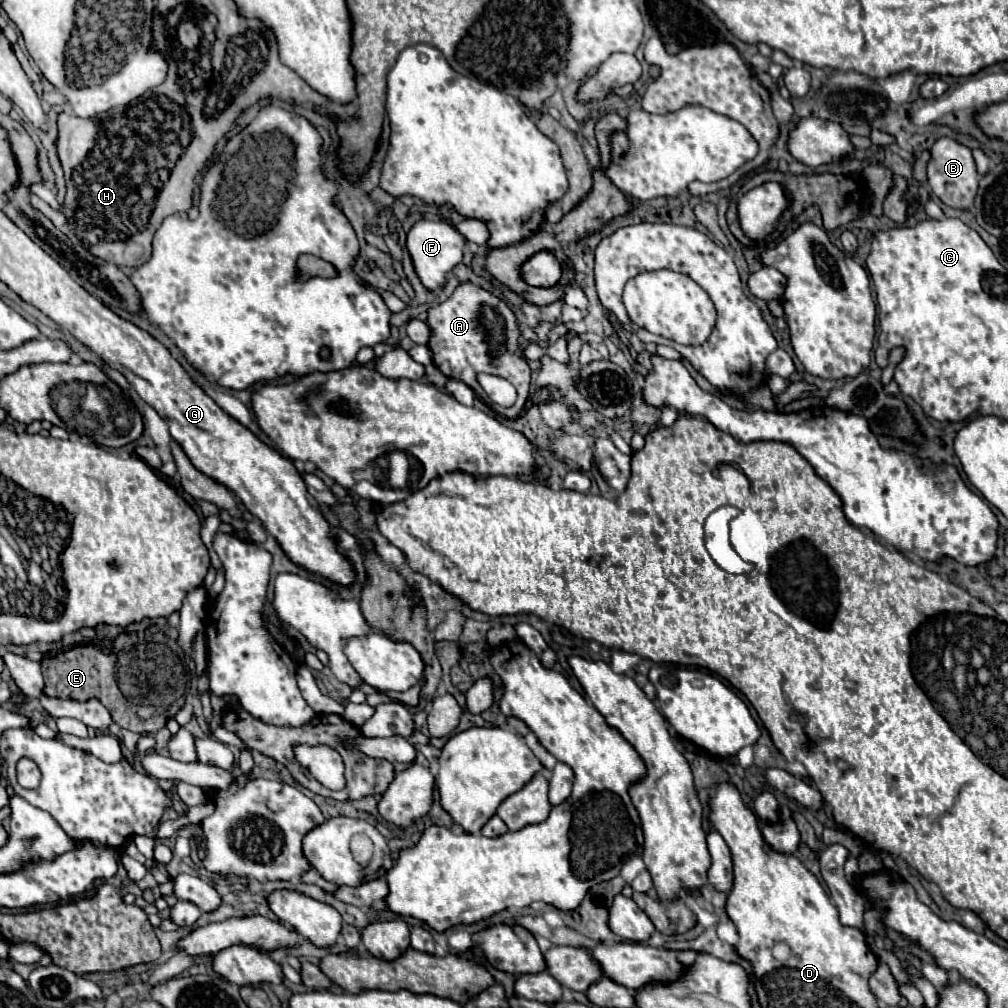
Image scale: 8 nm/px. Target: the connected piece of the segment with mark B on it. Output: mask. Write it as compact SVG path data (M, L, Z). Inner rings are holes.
M940 138L930 148L930 154L932 154L932 158L928 162L928 184L930 184L932 192L946 206L968 212L974 204L974 196L978 190L978 170L976 170L972 150L968 146L956 142L954 138Z

